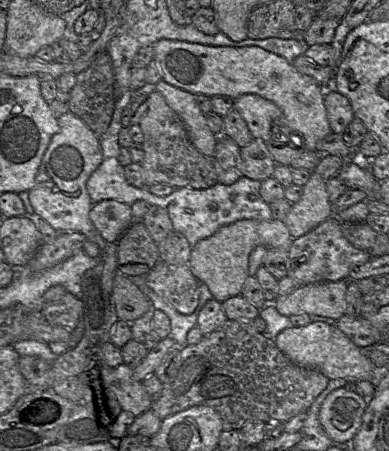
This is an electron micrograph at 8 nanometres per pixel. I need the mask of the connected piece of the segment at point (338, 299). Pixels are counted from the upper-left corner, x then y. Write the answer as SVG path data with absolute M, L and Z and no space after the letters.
M347 280L302 285L289 295L277 297L273 305L287 317L308 314L337 321L345 314L347 286Z

